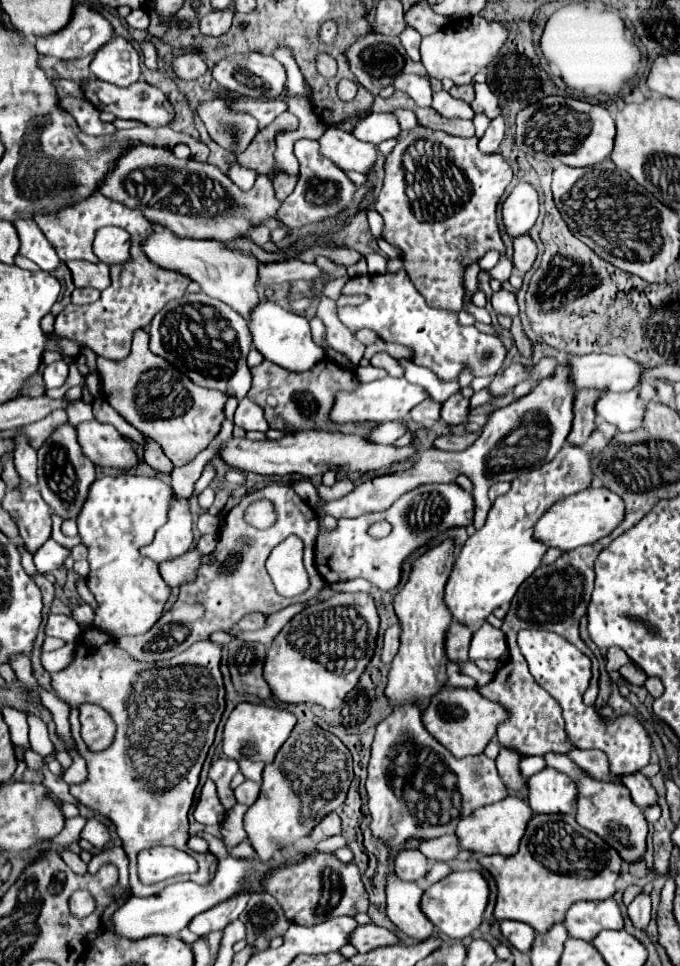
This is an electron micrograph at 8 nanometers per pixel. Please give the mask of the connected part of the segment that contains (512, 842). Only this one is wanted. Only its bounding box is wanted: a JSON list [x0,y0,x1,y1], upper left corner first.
[457,796,533,856]

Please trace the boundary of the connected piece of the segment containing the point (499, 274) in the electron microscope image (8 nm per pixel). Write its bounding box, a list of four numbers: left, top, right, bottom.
[486,253,513,283]

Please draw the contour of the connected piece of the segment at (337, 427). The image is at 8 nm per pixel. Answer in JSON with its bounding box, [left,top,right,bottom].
[247,358,379,436]

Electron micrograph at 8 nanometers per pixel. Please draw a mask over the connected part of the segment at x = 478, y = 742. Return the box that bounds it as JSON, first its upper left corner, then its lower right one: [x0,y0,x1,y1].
[423,688,509,758]

